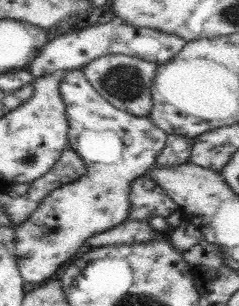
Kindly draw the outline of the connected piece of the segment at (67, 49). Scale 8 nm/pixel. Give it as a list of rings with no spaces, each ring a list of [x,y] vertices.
[[[113,19],[101,25],[93,25],[93,27],[85,27],[85,29],[61,35],[53,41],[47,41],[39,55],[27,65],[27,70],[33,74],[34,78],[53,73],[62,74],[67,70],[82,69],[89,61],[99,59],[103,55],[111,55],[111,53],[130,55],[148,62],[163,64],[175,57],[187,42],[175,34],[151,27],[137,27],[121,19]]]

